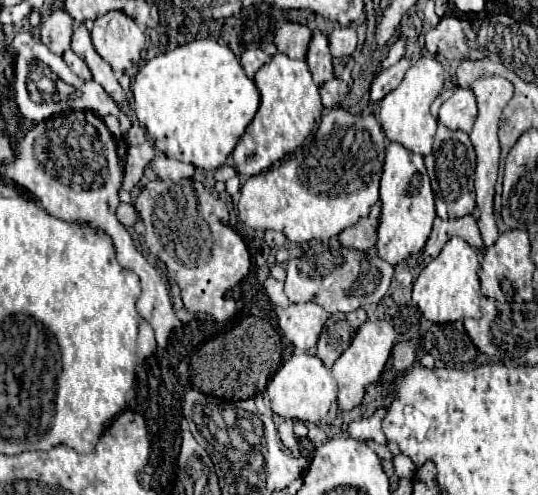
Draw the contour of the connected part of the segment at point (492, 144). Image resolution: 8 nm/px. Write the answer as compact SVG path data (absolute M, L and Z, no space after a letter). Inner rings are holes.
M494 76L494 78L480 78L474 82L472 92L476 96L478 102L478 118L476 124L470 132L470 140L474 144L476 150L476 178L474 178L474 186L476 186L476 202L478 202L478 210L480 210L480 232L482 232L482 240L486 246L494 244L498 238L498 226L494 220L494 210L492 210L492 198L494 198L494 184L496 184L496 174L498 174L498 162L500 162L500 146L498 146L498 122L500 122L500 114L504 110L504 106L510 102L512 98L512 84L506 78Z

